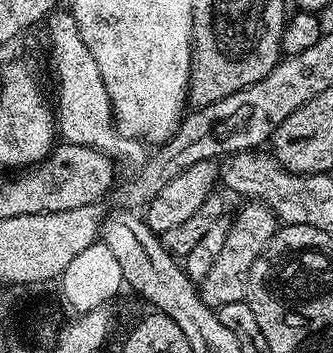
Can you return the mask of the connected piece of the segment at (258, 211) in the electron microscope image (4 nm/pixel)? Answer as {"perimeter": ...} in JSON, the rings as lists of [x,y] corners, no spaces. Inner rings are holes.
{"perimeter":[[[250,201],[238,211],[238,216],[232,219],[230,223],[230,232],[224,241],[224,249],[220,249],[220,253],[216,253],[216,257],[212,261],[212,269],[208,269],[208,273],[200,280],[200,294],[202,300],[212,308],[220,308],[224,305],[232,305],[240,303],[246,297],[246,285],[250,282],[250,270],[256,261],[256,257],[260,257],[260,253],[264,253],[264,249],[268,245],[268,241],[272,241],[275,231],[278,230],[280,223],[273,211],[261,201]]]}

